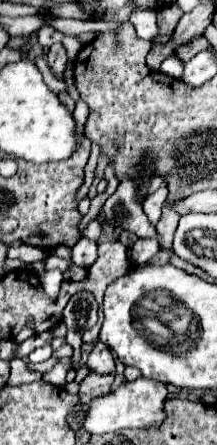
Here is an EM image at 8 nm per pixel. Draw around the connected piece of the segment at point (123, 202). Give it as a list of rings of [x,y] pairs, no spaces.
[[[121,178],[117,192],[103,204],[105,224],[129,230],[139,238],[159,238],[143,212],[143,202],[137,202],[137,184],[131,178]]]

